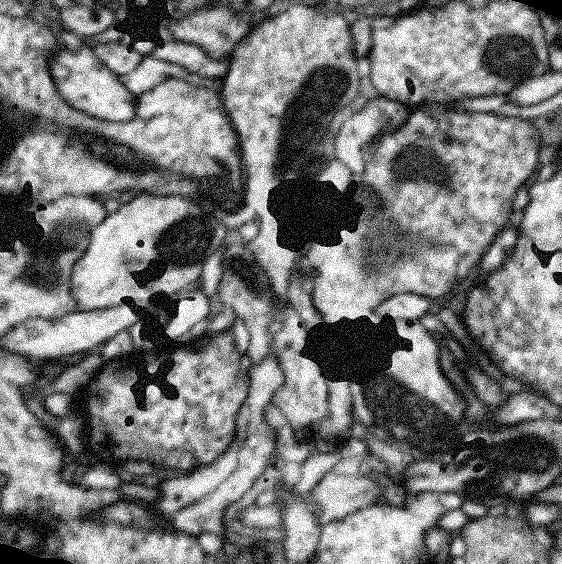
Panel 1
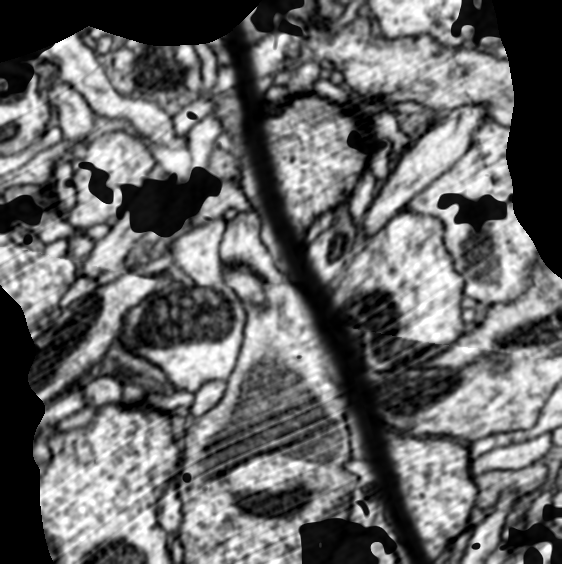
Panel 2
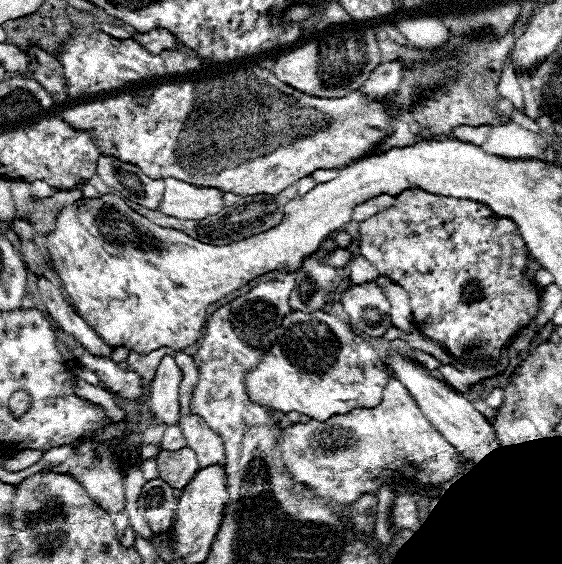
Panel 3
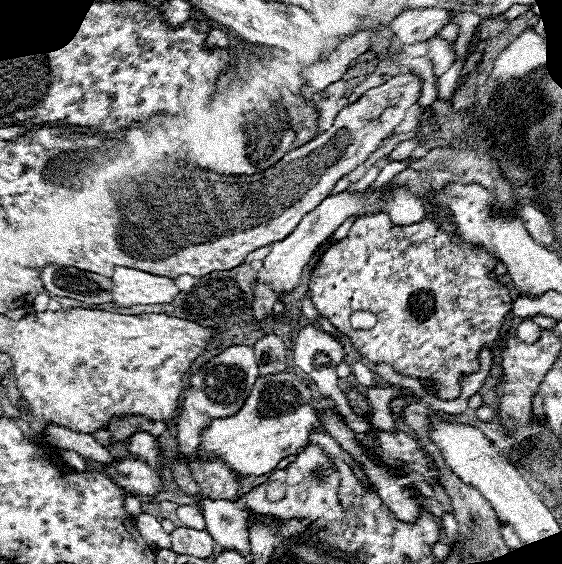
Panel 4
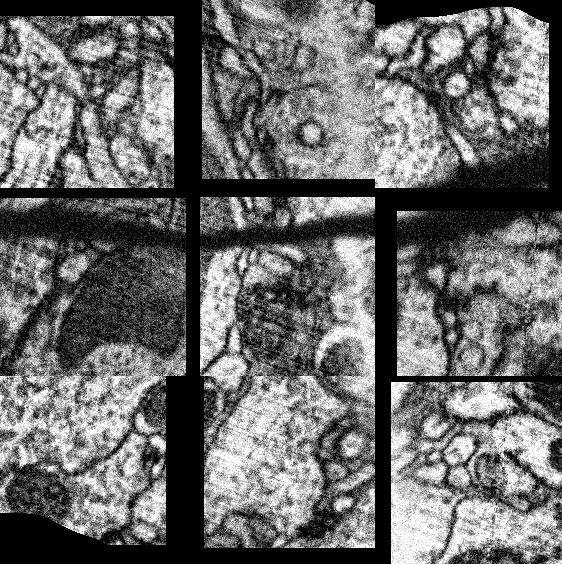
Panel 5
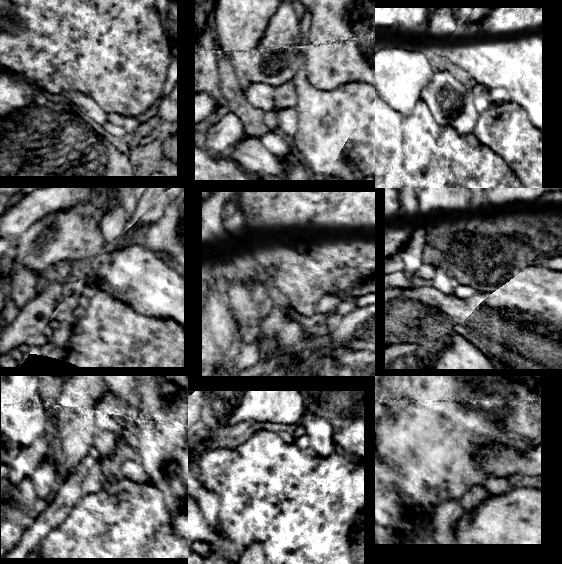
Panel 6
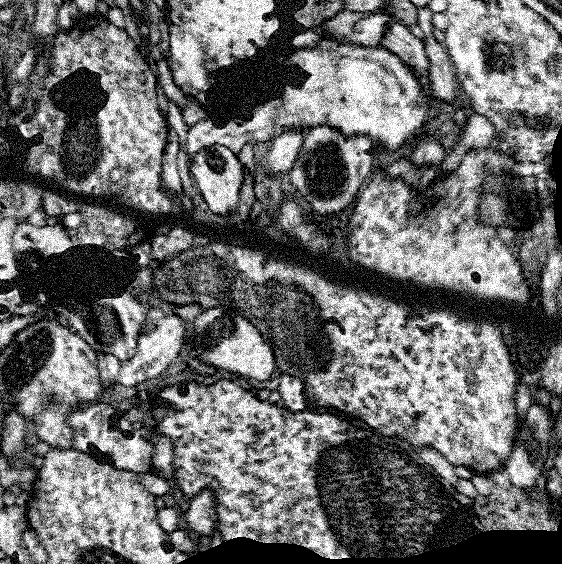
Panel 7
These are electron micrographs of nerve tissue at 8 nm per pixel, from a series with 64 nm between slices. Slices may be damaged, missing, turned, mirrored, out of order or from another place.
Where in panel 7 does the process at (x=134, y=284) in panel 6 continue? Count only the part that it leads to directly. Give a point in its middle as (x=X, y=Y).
(x=100, y=431)

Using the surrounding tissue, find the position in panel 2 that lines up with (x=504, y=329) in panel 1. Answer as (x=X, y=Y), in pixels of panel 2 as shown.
(x=129, y=444)

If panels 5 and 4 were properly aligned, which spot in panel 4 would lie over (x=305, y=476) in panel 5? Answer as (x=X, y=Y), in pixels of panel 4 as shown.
(x=80, y=408)

